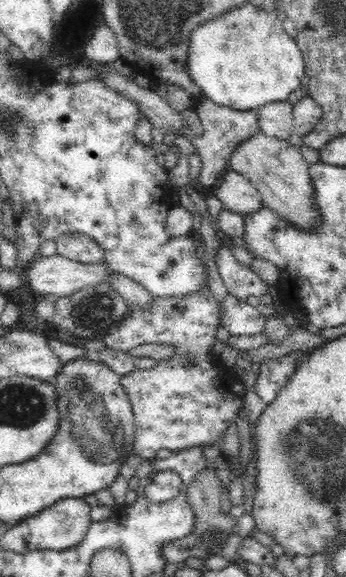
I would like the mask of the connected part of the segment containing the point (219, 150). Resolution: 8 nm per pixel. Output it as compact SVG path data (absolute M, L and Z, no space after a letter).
M200 98L194 106L194 111L198 114L204 129L202 135L192 139L192 143L194 143L194 147L202 160L199 187L210 187L210 185L217 185L222 175L224 175L226 163L230 161L231 153L235 150L235 147L245 139L260 132L258 113L256 110L237 111L230 107L216 105L208 98L205 100Z

